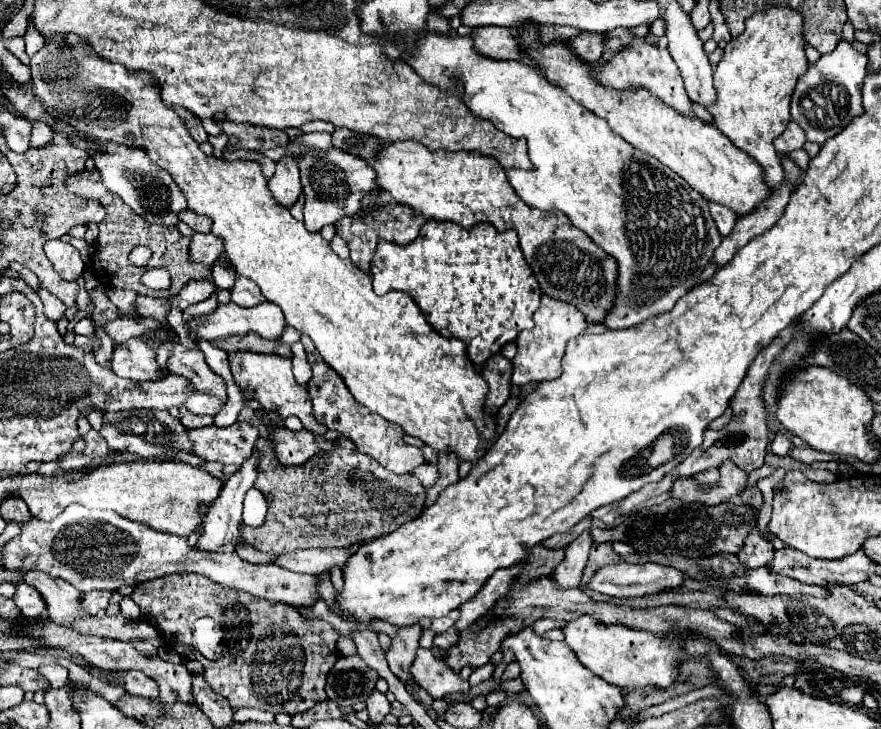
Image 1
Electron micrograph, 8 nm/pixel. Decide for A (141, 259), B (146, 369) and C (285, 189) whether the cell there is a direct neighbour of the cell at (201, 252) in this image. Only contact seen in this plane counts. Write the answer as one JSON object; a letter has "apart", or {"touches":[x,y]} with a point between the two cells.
{"A":"apart","B":"apart","C":"apart"}

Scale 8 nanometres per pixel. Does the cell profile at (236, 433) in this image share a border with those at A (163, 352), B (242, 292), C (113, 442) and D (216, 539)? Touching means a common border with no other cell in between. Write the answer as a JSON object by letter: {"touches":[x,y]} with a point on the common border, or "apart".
{"A":"apart","B":"apart","C":{"touches":[188,439]},"D":{"touches":[246,460]}}

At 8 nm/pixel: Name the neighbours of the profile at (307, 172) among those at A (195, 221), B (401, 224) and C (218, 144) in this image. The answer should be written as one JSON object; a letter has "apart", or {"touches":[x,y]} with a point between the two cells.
{"A":"apart","B":{"touches":[343,217]},"C":"apart"}

